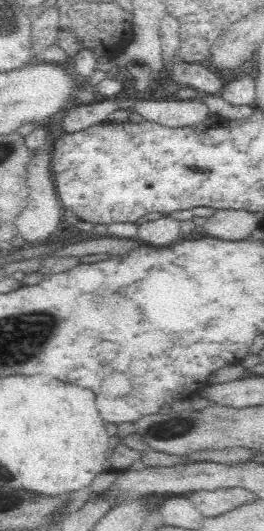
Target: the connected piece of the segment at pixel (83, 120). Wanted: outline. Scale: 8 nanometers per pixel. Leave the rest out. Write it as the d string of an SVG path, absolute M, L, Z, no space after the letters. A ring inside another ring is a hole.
M108 98L107 100L103 100L100 103L69 107L61 114L64 115L64 119L62 119L62 129L64 129L64 133L70 133L70 131L82 131L82 129L86 129L86 127L90 127L96 123L102 123L102 121L106 123L107 115L109 113L114 113L114 111L119 109L119 101L120 99L112 100Z

